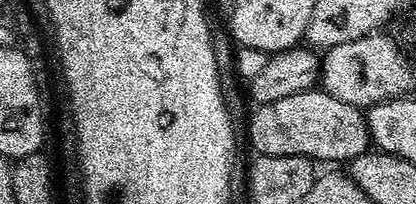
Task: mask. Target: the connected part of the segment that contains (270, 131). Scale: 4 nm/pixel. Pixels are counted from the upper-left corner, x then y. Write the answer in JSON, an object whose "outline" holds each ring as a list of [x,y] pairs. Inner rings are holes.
{"outline":[[[324,90],[296,92],[279,102],[258,104],[252,109],[253,117],[249,120],[249,140],[253,143],[253,152],[263,156],[307,156],[314,162],[320,160],[354,160],[359,154],[370,151],[369,121],[366,113],[347,102],[339,102]]]}

